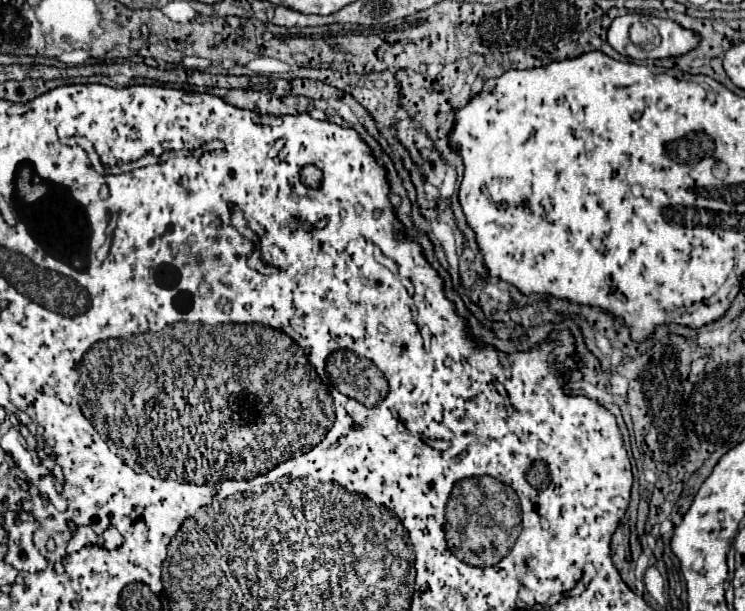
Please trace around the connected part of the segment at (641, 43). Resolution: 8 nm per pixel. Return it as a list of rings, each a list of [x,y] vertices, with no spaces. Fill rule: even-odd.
[[[626,13],[622,17],[616,17],[610,23],[608,43],[620,55],[628,55],[632,59],[644,61],[644,59],[668,59],[668,57],[686,55],[700,43],[700,37],[696,31],[682,27],[672,19],[660,19],[660,17],[644,15],[644,13]]]

